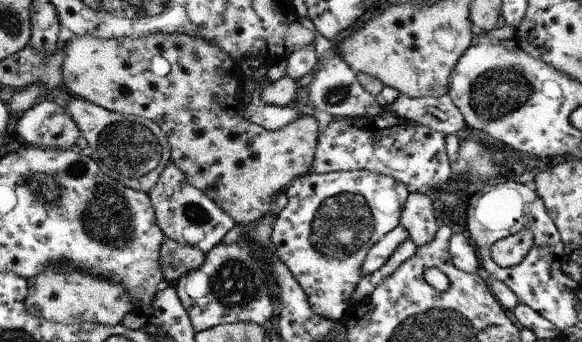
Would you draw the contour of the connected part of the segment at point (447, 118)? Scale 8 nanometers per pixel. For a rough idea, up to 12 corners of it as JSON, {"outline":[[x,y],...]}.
{"outline":[[400,94],[385,109],[438,133],[467,127],[448,94],[411,98]]}

